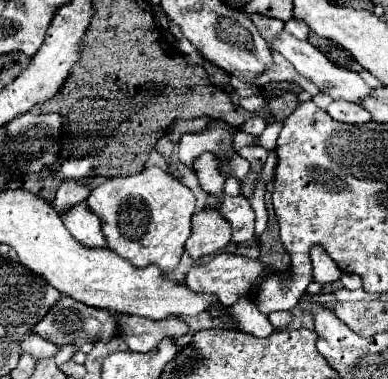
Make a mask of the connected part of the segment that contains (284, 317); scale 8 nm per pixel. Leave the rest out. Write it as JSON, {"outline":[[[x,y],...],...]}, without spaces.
{"outline":[[[289,311],[272,312],[267,317],[274,328],[285,327],[291,322],[291,313]]]}

